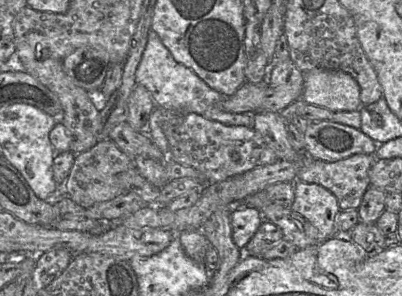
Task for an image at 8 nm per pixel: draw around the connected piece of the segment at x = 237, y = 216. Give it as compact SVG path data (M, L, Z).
M236 205L230 214L231 236L234 244L241 250L253 237L261 224L261 214L258 209Z

